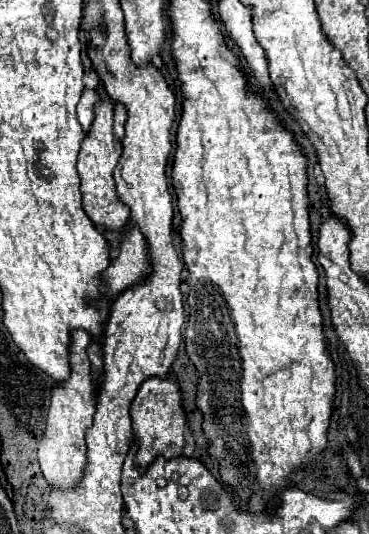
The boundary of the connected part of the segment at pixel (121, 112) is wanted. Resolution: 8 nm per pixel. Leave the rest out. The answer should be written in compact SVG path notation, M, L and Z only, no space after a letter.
M115 104L115 136L123 138L123 126L125 126L125 120L127 120L127 112L125 112L125 106L123 104Z

